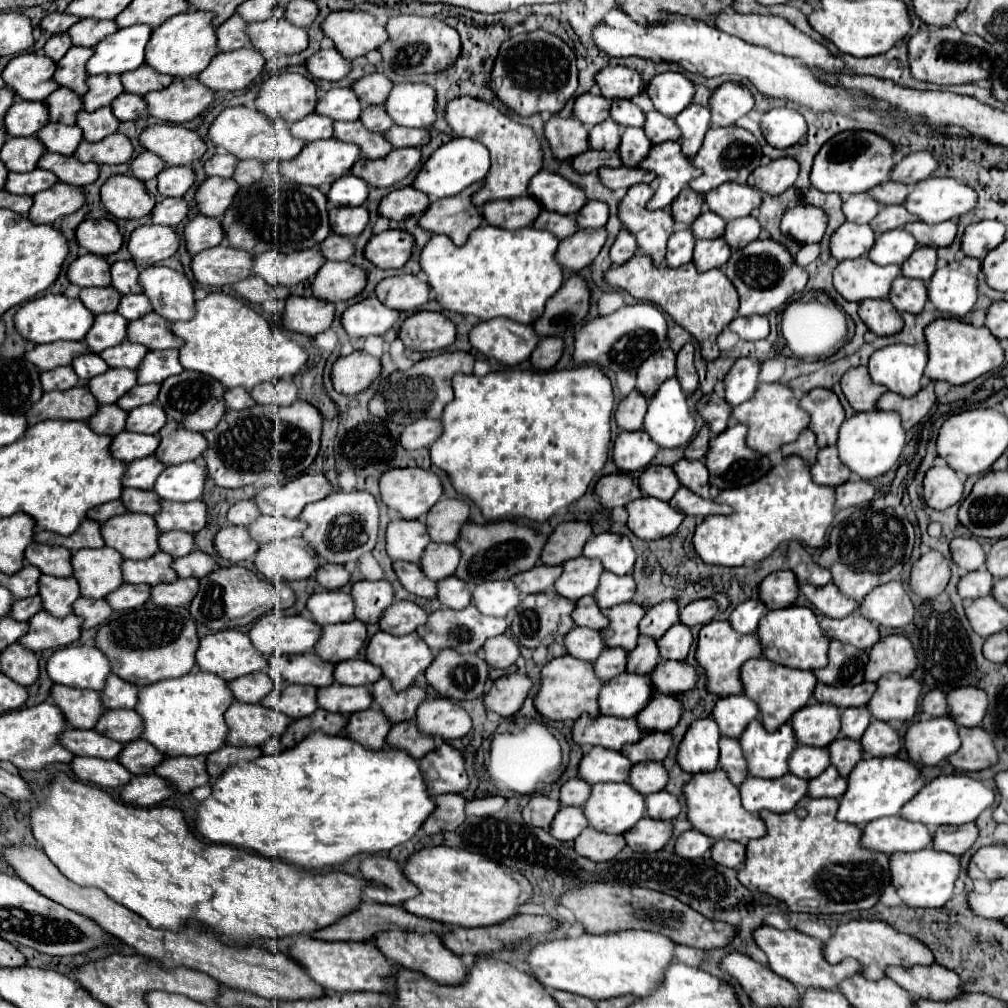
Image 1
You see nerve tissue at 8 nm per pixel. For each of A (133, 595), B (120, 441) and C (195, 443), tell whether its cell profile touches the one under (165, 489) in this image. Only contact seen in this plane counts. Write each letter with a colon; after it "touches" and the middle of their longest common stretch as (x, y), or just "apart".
A: apart
B: apart
C: touches (180, 463)

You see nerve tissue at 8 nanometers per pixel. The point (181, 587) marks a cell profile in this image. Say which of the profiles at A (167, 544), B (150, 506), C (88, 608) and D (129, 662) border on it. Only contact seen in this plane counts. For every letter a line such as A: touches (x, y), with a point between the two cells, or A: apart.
A: apart
B: apart
C: apart
D: touches (165, 607)

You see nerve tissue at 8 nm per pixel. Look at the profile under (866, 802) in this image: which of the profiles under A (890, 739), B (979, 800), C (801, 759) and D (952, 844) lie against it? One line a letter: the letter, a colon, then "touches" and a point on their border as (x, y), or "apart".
A: touches (879, 756)
B: touches (911, 798)
C: apart
D: apart

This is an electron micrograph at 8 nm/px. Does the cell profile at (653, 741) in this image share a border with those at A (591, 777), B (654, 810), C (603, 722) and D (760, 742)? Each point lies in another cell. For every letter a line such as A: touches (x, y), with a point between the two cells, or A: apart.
A: touches (626, 757)
B: apart
C: touches (632, 742)
D: apart

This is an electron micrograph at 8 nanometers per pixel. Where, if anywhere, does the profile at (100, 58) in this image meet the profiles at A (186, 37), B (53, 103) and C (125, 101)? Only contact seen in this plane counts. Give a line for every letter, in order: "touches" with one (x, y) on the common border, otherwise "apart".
A: touches (146, 45)
B: apart
C: apart

